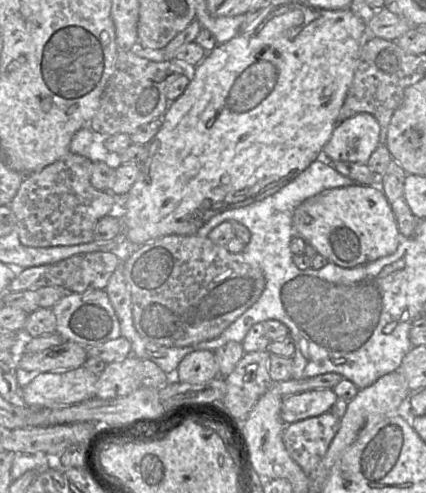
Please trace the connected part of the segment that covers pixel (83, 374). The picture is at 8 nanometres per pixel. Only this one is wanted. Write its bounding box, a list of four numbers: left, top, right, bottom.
[22,366,99,407]

